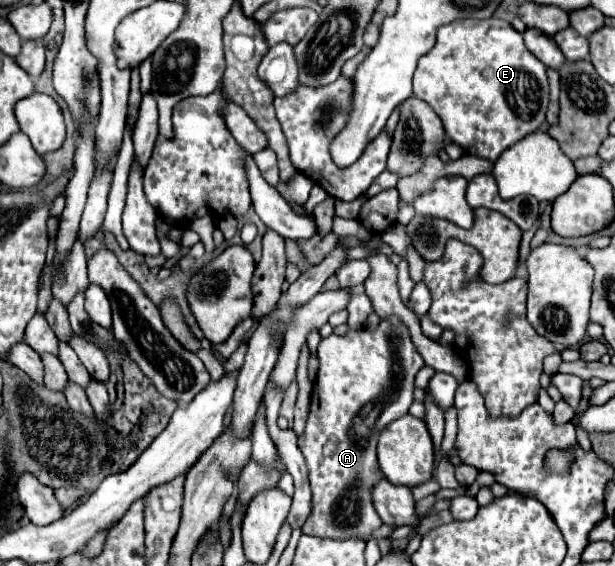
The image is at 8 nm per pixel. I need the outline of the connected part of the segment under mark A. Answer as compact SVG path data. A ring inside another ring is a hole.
M393 316L393 320L381 320L379 326L369 332L367 328L359 328L359 330L347 330L343 336L339 334L331 334L327 338L321 340L319 344L319 372L317 372L317 380L313 384L313 394L311 394L311 410L309 410L309 418L307 418L307 426L303 430L303 434L297 438L297 446L307 462L309 468L309 482L311 482L311 492L313 492L313 512L309 516L309 520L303 524L303 532L311 534L311 536L319 536L319 538L369 538L379 526L381 526L381 518L377 516L373 502L371 502L371 488L373 484L377 484L383 474L379 470L377 464L377 438L379 432L385 428L385 424L401 418L403 414L407 414L411 402L413 402L413 388L415 388L415 374L425 366L425 360L421 360L421 354L417 352L417 348L413 348L413 340L409 340L409 330L405 328L405 324L401 324L401 320L397 320L397 316Z

